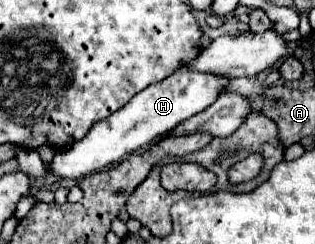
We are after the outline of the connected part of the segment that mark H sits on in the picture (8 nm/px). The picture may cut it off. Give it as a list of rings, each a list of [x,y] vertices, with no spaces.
[[[187,68],[175,70],[171,76],[167,76],[161,82],[155,82],[141,90],[135,98],[129,100],[125,108],[115,112],[115,116],[101,120],[93,126],[93,130],[87,134],[87,138],[71,144],[71,148],[57,150],[51,170],[45,170],[39,154],[35,150],[19,150],[17,162],[23,172],[27,172],[31,178],[39,178],[43,174],[53,174],[61,178],[83,178],[87,174],[99,172],[109,164],[115,164],[123,160],[125,156],[133,154],[141,146],[151,144],[155,138],[163,138],[169,134],[175,126],[185,122],[187,118],[195,116],[197,112],[203,112],[209,108],[217,96],[227,88],[229,80],[225,76],[213,76],[203,72],[191,72]]]

